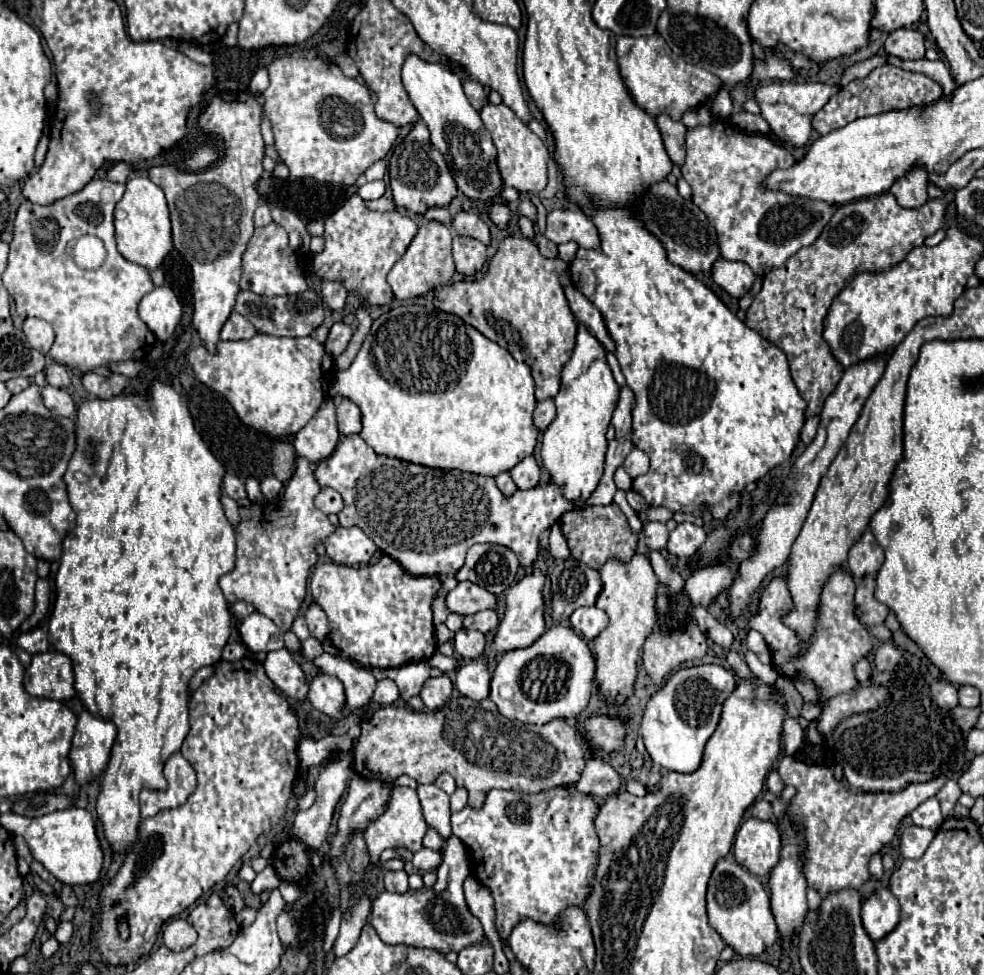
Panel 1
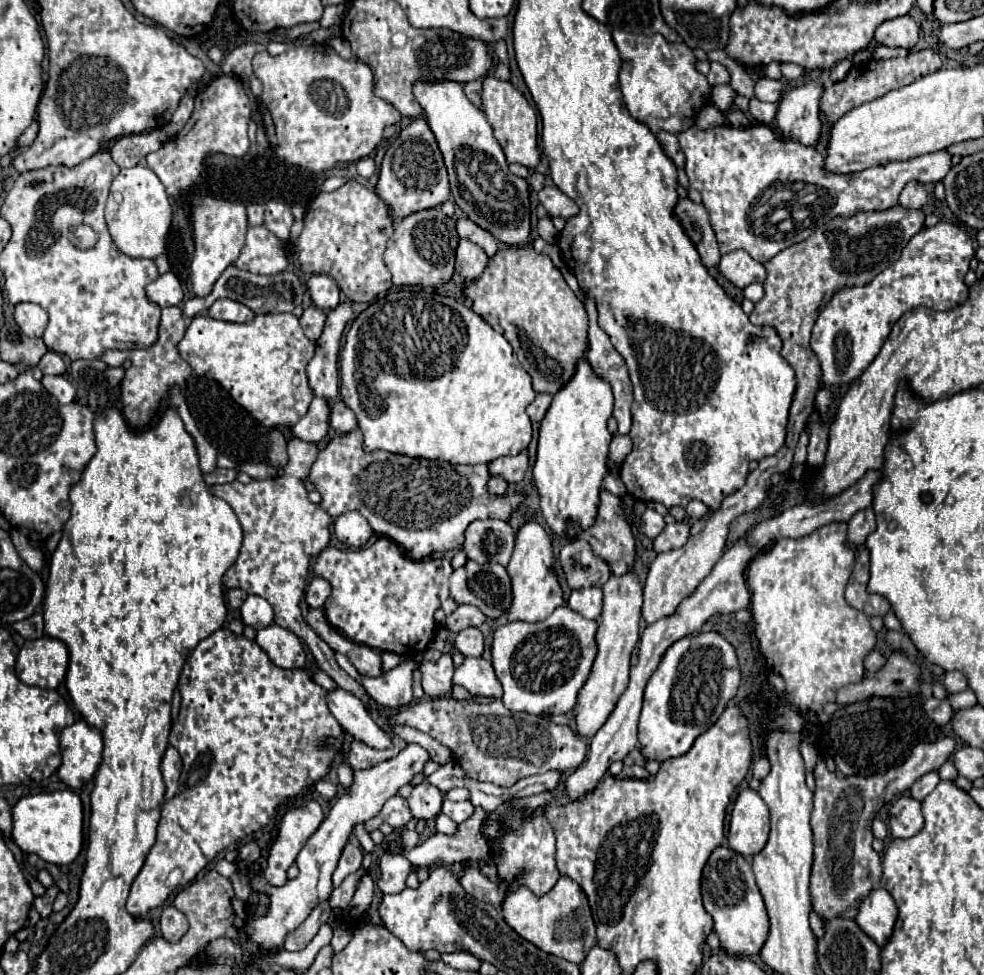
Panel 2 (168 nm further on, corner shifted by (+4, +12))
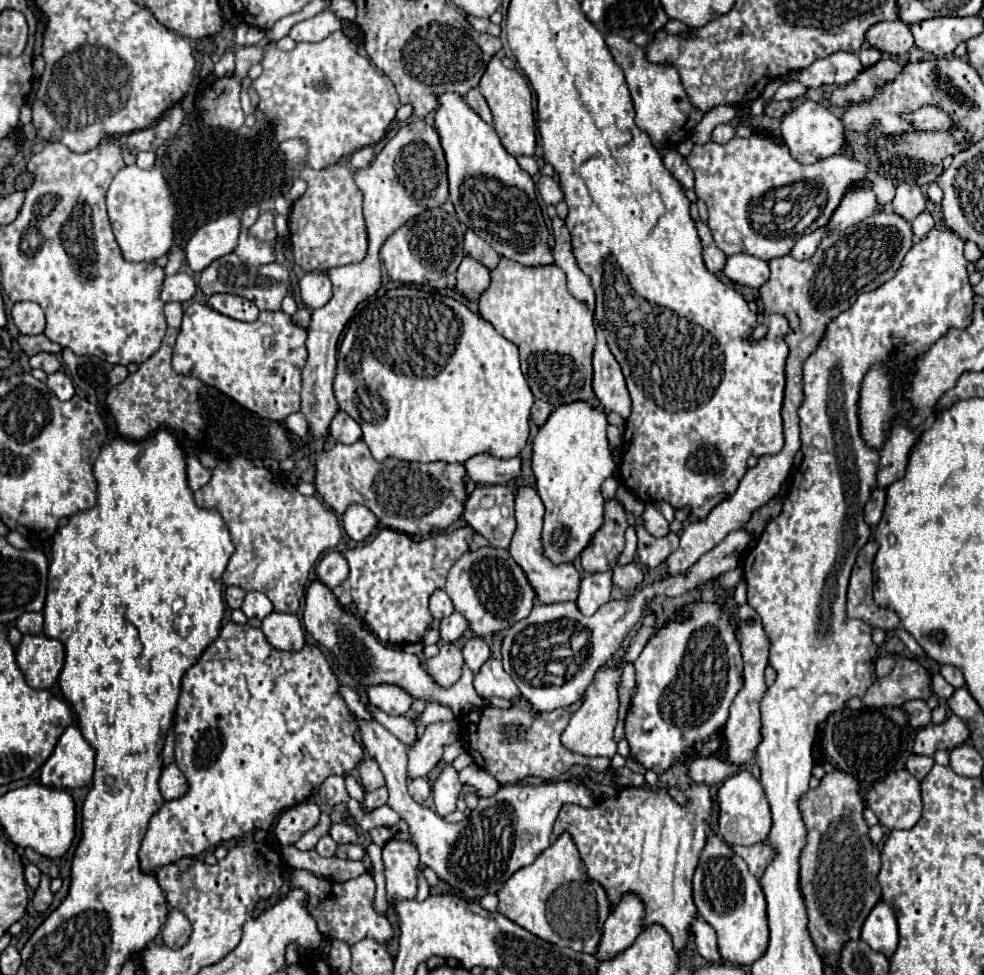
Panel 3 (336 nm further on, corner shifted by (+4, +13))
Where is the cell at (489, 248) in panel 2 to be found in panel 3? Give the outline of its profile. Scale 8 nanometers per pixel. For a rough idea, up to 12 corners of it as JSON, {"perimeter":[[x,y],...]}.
{"perimeter":[[472,229],[466,231],[464,251],[494,269],[500,255]]}

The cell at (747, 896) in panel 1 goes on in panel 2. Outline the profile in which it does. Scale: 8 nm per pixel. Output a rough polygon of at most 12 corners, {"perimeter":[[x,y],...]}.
{"perimeter":[[718,846],[702,898],[726,952],[754,956],[768,914],[750,862]]}

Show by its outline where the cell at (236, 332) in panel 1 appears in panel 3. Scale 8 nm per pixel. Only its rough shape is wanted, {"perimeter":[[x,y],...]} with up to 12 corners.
{"perimeter":[[212,295],[214,311],[238,321],[256,321],[258,307],[252,301],[230,295]]}

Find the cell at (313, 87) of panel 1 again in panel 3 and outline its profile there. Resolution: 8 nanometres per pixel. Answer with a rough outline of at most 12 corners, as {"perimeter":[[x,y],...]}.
{"perimeter":[[342,31],[280,51],[252,83],[308,165],[378,143],[392,81]]}

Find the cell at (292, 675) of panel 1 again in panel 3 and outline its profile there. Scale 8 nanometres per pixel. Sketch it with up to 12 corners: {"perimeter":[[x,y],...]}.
{"perimeter":[[272,611],[262,625],[272,647],[300,651],[296,615]]}

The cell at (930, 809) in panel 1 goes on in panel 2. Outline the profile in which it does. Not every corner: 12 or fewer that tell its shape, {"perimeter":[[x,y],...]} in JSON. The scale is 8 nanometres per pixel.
{"perimeter":[[928,772],[914,782],[910,796],[918,802],[938,786],[938,772]]}

